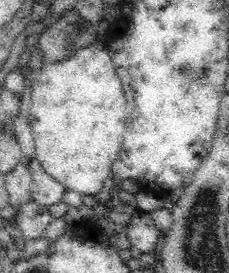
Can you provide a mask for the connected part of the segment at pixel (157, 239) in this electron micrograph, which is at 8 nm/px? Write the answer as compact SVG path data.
M136 209L124 232L131 241L132 247L142 253L153 253L161 244L162 233L154 226L152 216L148 212Z

